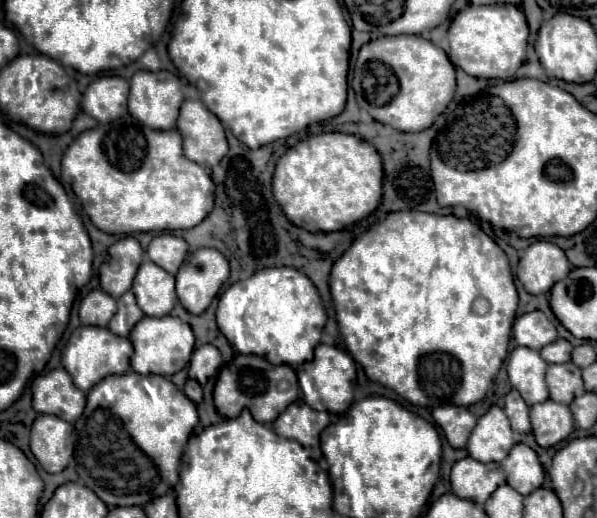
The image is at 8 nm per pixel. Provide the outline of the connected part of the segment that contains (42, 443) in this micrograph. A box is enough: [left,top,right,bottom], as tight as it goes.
[31,414,73,472]

